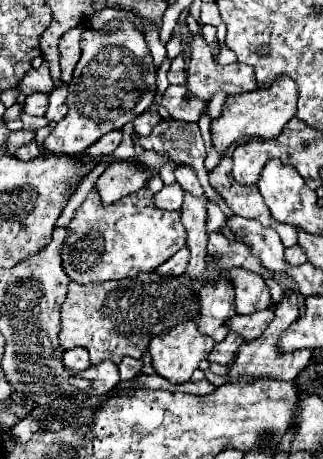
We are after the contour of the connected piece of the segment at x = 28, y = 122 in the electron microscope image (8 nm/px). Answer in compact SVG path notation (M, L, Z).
M22 113L20 119L23 122L23 129L24 130L32 130L36 131L39 128L43 128L49 124L49 121L45 117L33 117Z

